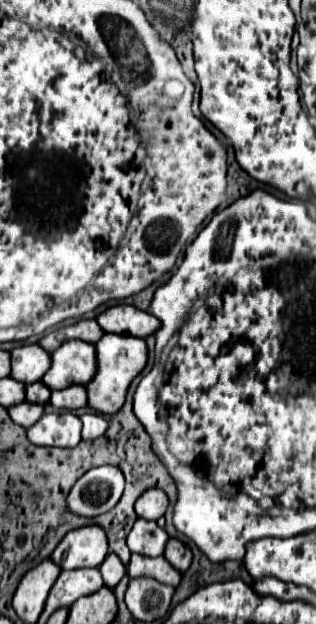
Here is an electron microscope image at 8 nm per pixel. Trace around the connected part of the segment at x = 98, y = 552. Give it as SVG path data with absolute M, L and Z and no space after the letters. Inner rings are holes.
M85 526L67 532L53 550L51 560L63 570L97 568L107 556L107 536L99 526Z

